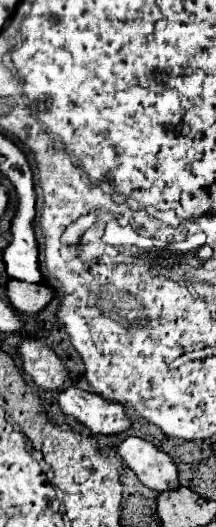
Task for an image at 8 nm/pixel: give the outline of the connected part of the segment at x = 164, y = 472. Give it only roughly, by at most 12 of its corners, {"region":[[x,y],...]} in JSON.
{"region":[[128,437],[114,451],[146,487],[178,487],[174,461],[150,441]]}

